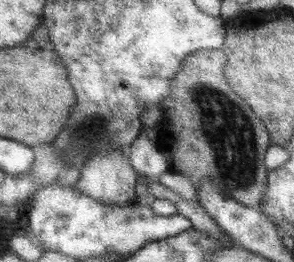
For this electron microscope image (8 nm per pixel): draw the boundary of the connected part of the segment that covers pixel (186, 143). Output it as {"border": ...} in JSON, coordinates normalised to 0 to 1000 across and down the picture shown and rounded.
{"border":[[[752,183],[677,191],[629,218],[622,256],[582,305],[578,359],[541,393],[561,454],[537,496],[537,550],[548,584],[565,599],[575,653],[636,672],[667,721],[690,679],[711,679],[765,744],[840,790],[878,798],[908,698],[912,645],[898,626],[898,599],[929,538],[874,435],[772,317],[765,248],[772,218]]]}

